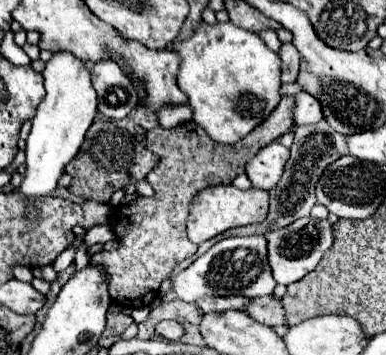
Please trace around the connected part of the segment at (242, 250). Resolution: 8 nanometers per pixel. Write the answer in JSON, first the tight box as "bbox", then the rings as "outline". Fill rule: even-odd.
{"bbox":[172,235,276,303],"outline":[[[252,235],[252,237],[230,237],[214,243],[202,257],[198,257],[188,269],[180,271],[172,279],[172,287],[176,297],[186,303],[196,303],[200,297],[272,295],[276,281],[272,277],[266,257],[266,239],[262,235]]]}

